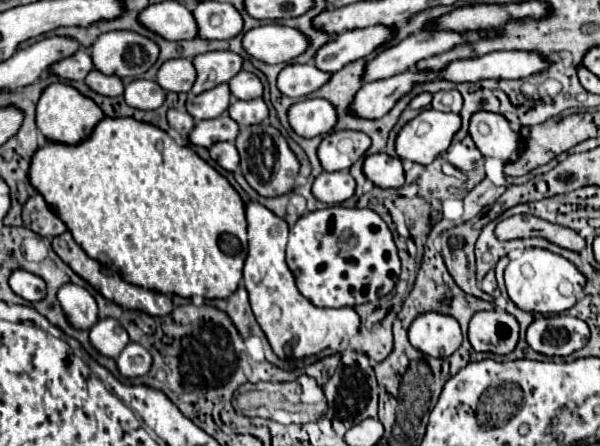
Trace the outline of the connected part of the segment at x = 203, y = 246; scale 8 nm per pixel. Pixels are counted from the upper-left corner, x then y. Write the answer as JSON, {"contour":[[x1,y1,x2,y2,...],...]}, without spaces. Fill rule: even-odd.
{"contour":[[117,117,117,119,103,119,91,133,89,139,85,139,83,143,71,147,71,145,61,145,61,143,49,143,45,147,41,147,33,161,31,161,31,169,29,169,29,179,33,183,33,187,45,197,45,201,49,203,49,207,53,207,53,211,57,211,57,215,61,217,61,221,67,225,67,229,71,231,73,239,83,247,83,251,91,257,101,261,103,265,111,267,113,271,121,273,121,277,127,283,151,289,151,291,159,291,165,295,181,295,181,297,193,297,193,295,201,295,205,299,225,299,229,295,233,295,233,291,237,291,239,281,243,277,243,263,245,263,245,255,247,255,247,221,245,221,245,205,239,197,239,193,231,187,231,183,215,169,211,167,207,161,203,161,193,149,189,147,181,147,177,145,165,131,149,125,149,123,139,123,131,117],[223,235,233,235,239,239,239,247,233,249,233,253,225,253,221,249,221,237]]}

